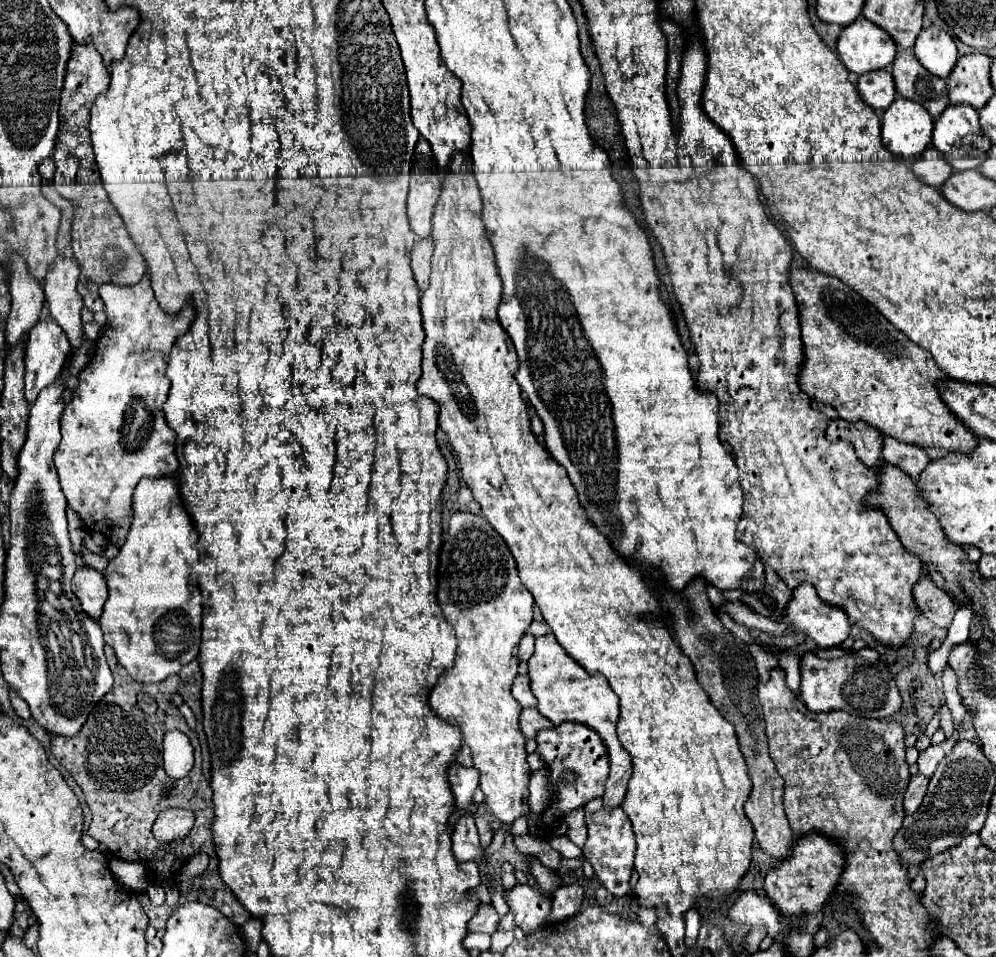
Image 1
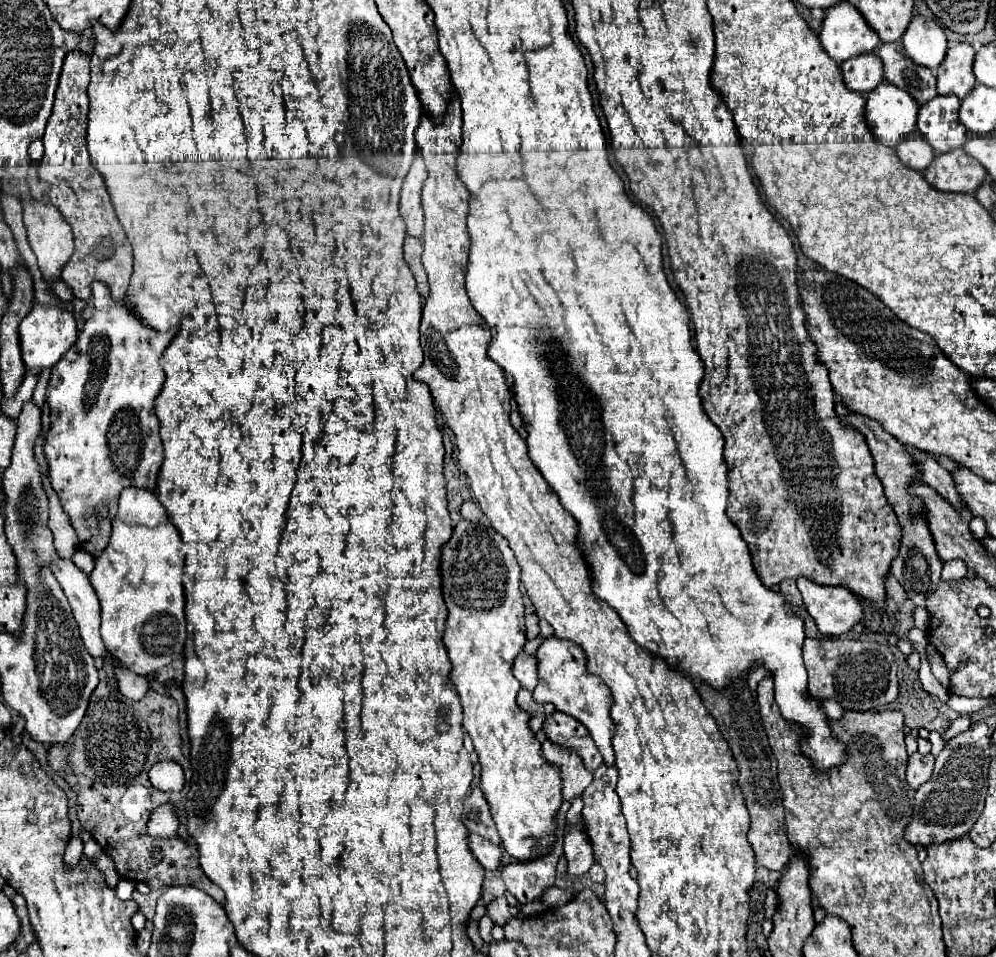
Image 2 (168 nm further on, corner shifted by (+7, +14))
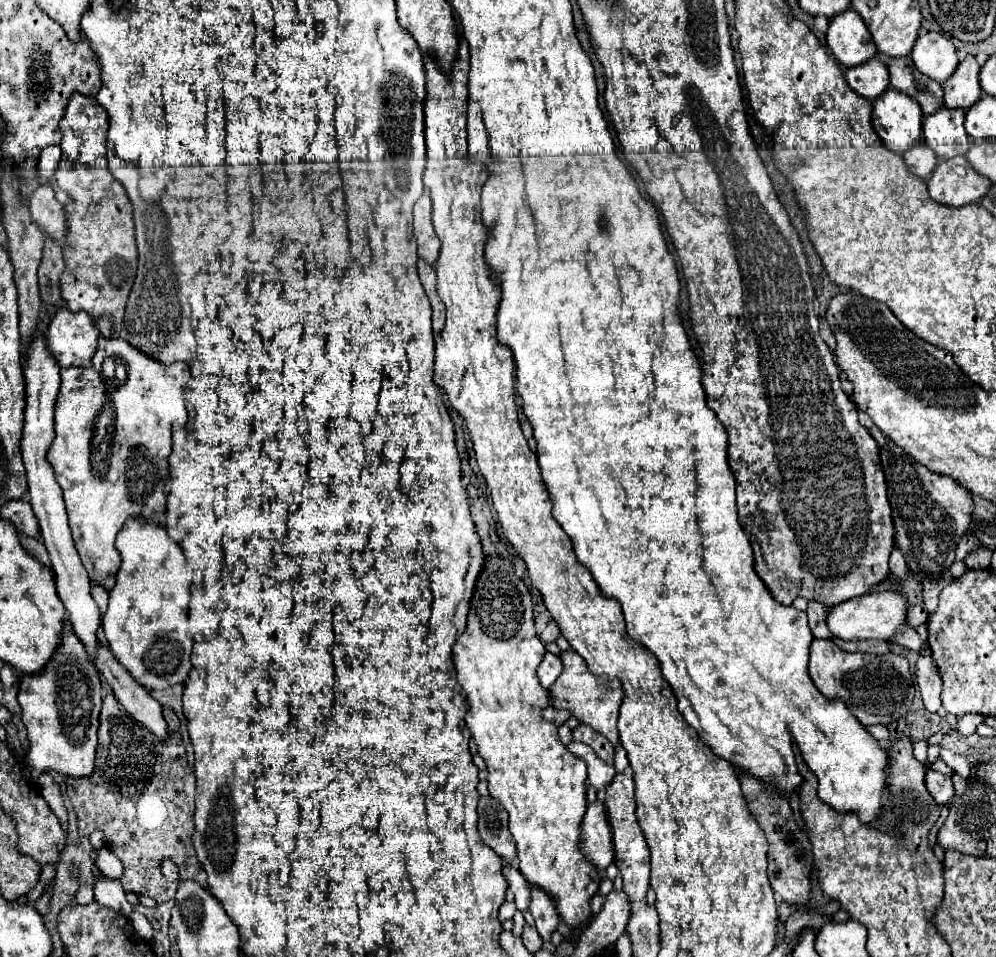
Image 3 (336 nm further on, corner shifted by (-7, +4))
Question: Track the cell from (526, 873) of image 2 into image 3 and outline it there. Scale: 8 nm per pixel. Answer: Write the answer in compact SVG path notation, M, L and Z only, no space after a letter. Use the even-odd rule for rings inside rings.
M532 888L530 912L536 920L536 930L542 936L542 940L550 940L552 932L556 932L560 924L560 918L556 916L556 908L552 908L552 902L548 900L548 894L540 892L540 888Z

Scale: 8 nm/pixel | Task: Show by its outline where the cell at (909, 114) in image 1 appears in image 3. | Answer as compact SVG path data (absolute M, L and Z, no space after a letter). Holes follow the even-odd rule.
M888 88L874 100L872 106L872 126L888 150L904 154L920 142L922 112L916 100L904 96L904 92Z

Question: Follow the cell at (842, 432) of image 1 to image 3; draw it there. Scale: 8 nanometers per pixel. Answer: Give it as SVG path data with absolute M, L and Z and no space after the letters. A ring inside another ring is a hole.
M894 442L880 452L880 462L888 486L888 502L892 506L892 520L898 546L908 562L908 568L920 578L924 586L924 606L932 614L938 606L940 592L954 580L950 564L960 538L970 530L974 520L974 500L966 488L948 476L938 476L912 460Z

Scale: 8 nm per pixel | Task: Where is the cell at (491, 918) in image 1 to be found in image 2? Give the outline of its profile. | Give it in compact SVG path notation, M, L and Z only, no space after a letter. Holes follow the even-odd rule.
M504 896L494 898L494 900L486 906L486 910L488 910L488 916L492 918L492 922L494 922L494 924L498 924L498 926L504 926L504 924L506 924L506 920L510 918L508 902L506 902L506 898L504 898Z

